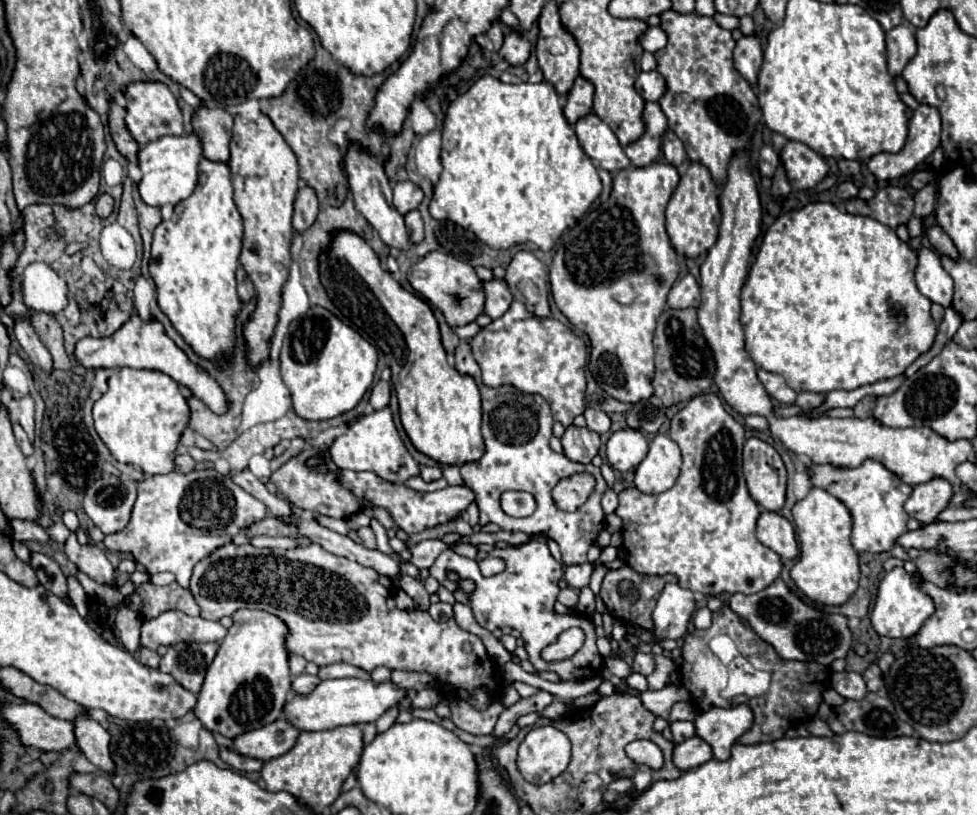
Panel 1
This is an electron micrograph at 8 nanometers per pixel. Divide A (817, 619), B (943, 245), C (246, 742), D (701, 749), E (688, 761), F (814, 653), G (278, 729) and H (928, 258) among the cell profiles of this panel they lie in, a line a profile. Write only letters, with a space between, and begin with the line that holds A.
A F
B
C G
D E
H

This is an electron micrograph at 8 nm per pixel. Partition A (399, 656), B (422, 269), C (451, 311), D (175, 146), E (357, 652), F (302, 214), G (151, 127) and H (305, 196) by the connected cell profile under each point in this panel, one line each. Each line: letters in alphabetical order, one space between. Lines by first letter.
A E
B C
D
F H
G

